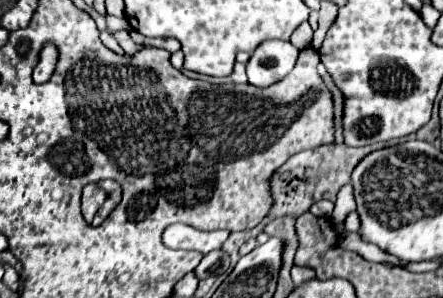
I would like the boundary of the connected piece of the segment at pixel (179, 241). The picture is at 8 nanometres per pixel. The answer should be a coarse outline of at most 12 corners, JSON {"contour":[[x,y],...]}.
{"contour":[[175,223],[163,232],[171,249],[209,253],[225,243],[227,231],[197,231]]}

